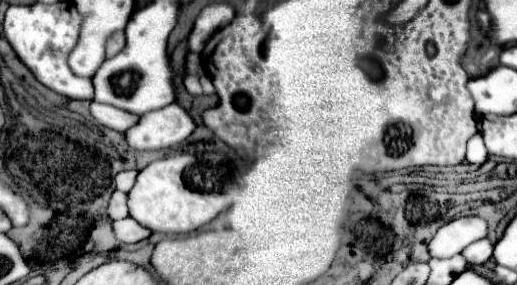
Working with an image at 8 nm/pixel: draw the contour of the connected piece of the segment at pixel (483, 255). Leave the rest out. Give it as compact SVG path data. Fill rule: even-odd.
M481 238L471 242L461 254L469 264L485 264L493 254L493 244L487 238Z

